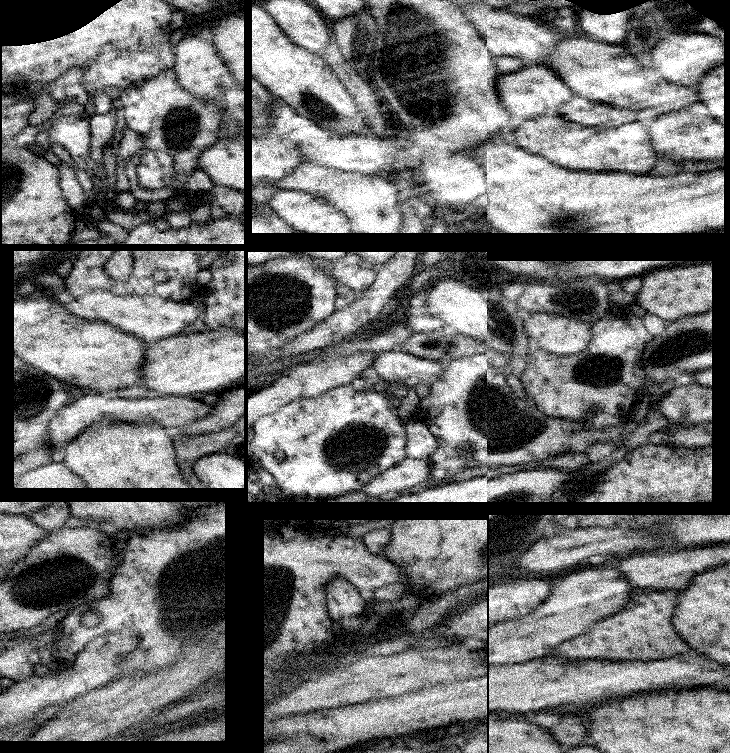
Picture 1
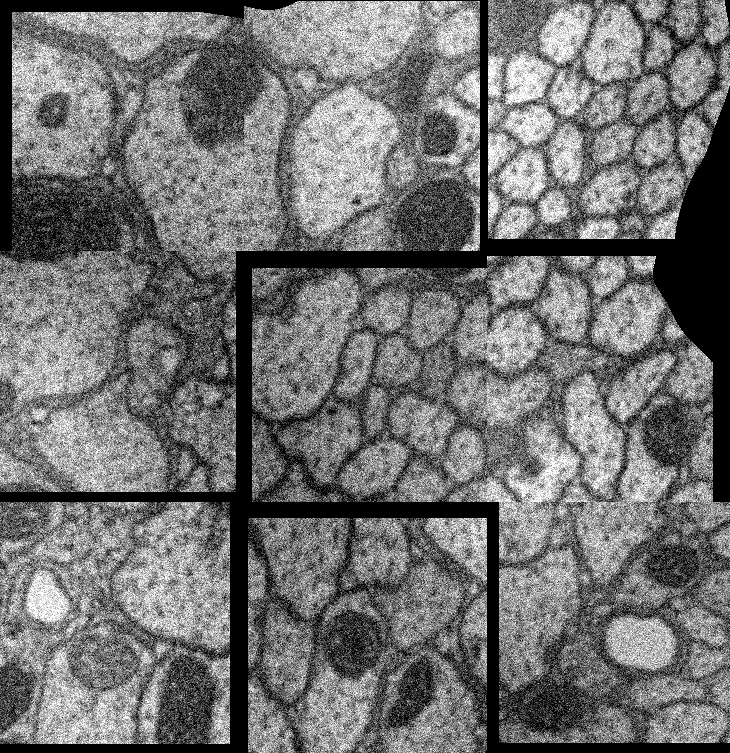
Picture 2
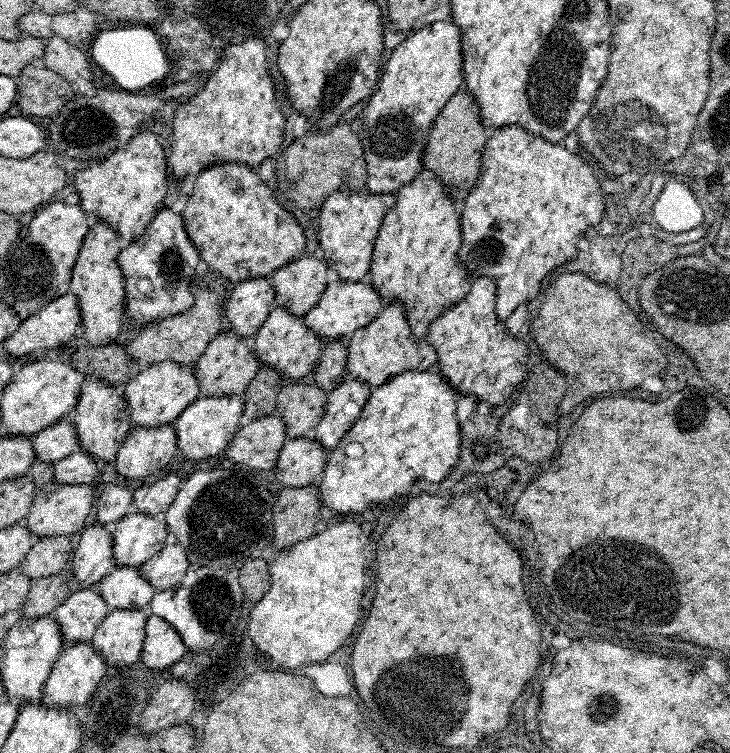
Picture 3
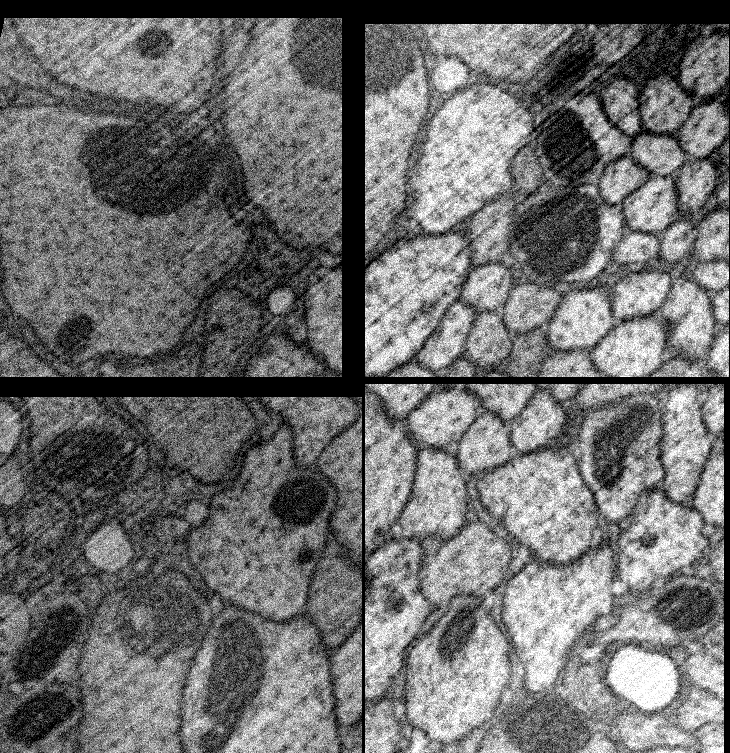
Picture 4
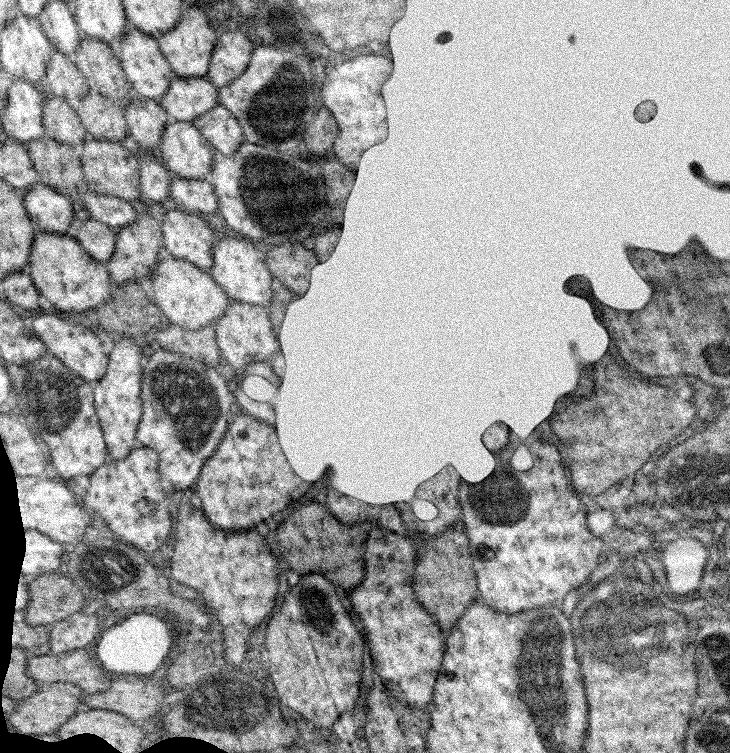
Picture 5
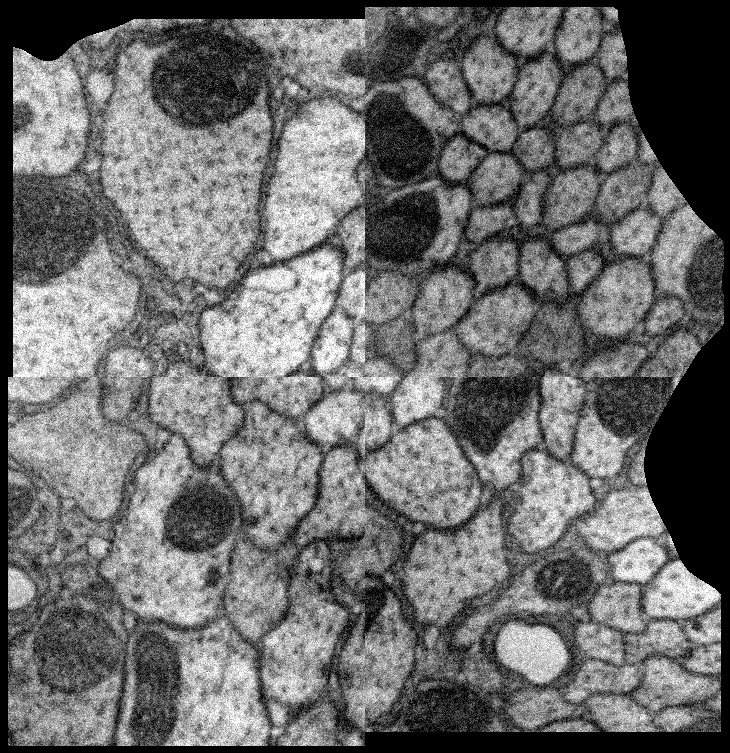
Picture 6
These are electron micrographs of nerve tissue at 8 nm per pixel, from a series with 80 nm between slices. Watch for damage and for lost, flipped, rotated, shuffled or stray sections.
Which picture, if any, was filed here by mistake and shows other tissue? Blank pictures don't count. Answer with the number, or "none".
1

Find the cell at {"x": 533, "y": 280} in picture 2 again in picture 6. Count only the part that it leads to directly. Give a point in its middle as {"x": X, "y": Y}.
{"x": 496, "y": 264}

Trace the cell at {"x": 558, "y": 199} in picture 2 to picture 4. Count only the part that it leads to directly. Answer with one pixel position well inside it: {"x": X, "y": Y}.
{"x": 678, "y": 239}

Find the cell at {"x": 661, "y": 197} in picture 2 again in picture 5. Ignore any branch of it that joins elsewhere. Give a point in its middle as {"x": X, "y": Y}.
{"x": 59, "y": 167}

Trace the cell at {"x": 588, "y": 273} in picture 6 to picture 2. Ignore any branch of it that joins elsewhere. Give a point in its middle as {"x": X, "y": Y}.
{"x": 610, "y": 272}

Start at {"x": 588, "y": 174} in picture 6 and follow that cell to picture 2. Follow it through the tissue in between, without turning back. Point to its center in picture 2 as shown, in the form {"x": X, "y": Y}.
{"x": 613, "y": 191}

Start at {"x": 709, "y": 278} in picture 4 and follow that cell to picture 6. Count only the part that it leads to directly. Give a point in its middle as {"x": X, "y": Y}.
{"x": 567, "y": 242}

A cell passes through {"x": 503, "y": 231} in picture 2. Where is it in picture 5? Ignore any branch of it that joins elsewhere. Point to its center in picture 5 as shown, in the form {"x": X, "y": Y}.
{"x": 198, "y": 197}

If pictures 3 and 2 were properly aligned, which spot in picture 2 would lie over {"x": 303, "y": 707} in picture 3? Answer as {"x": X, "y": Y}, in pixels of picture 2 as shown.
{"x": 329, "y": 43}

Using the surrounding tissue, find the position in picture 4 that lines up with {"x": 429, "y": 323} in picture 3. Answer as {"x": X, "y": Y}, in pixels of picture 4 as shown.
{"x": 354, "y": 433}

